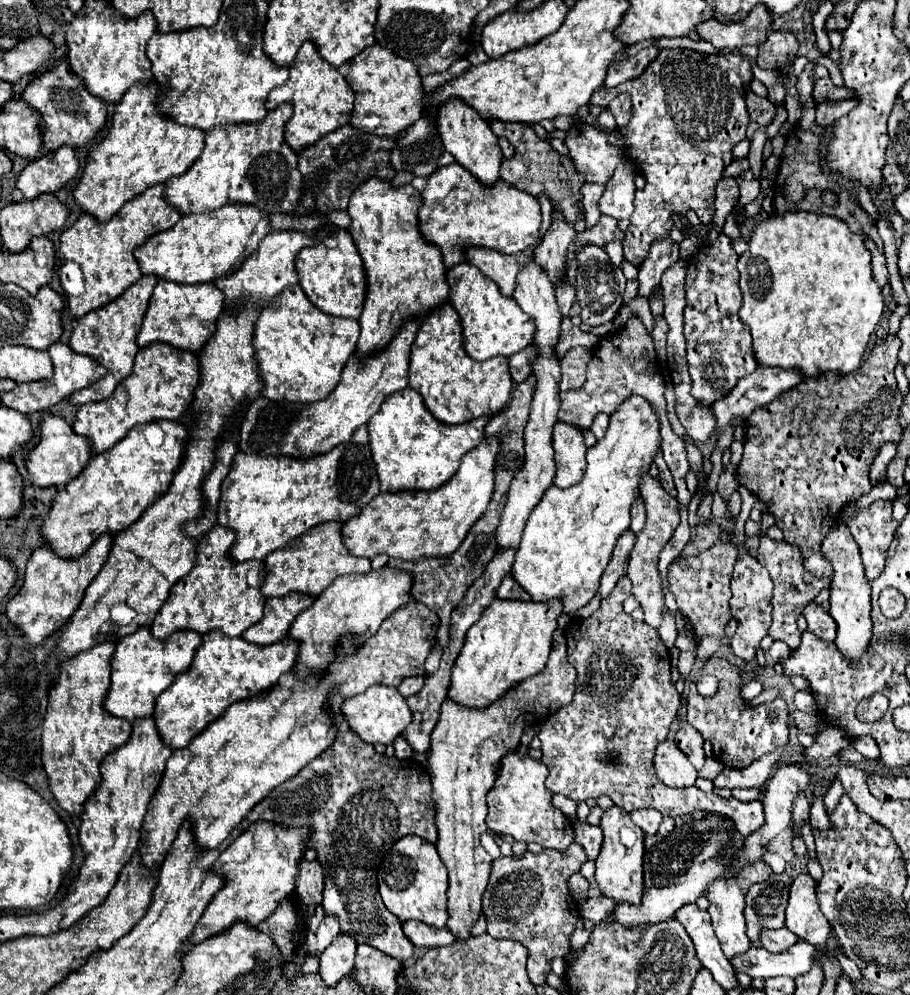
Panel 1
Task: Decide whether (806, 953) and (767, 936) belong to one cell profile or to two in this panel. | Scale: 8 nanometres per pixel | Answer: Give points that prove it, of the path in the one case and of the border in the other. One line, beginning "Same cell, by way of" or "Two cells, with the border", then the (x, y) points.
Two cells, with the border (762, 947), (772, 954), (779, 954), (780, 952), (785, 952), (799, 941)

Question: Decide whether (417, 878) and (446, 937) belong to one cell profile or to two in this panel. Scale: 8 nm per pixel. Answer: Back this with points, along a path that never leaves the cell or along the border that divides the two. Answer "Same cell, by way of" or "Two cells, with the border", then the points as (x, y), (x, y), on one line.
Two cells, with the border (402, 923), (408, 920), (419, 920), (420, 922), (425, 922), (426, 924), (429, 924), (430, 926), (435, 926), (436, 928), (447, 927)

